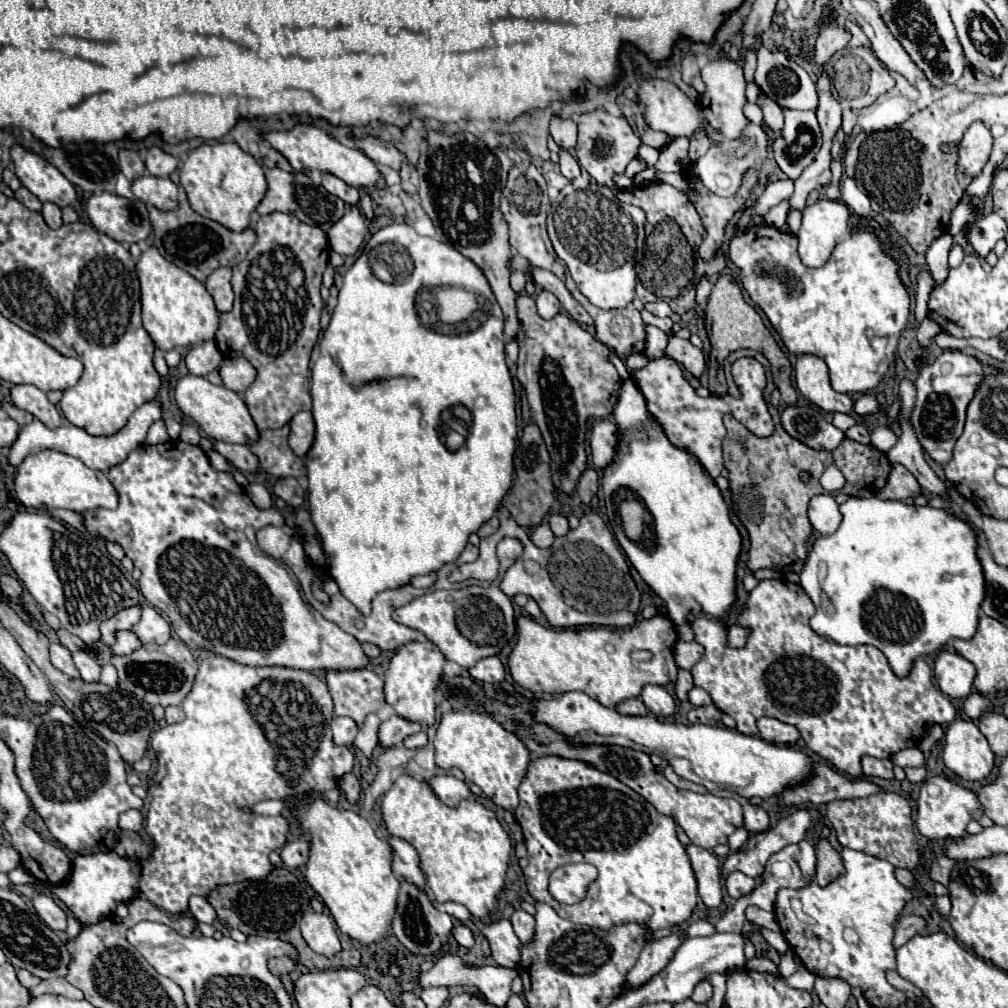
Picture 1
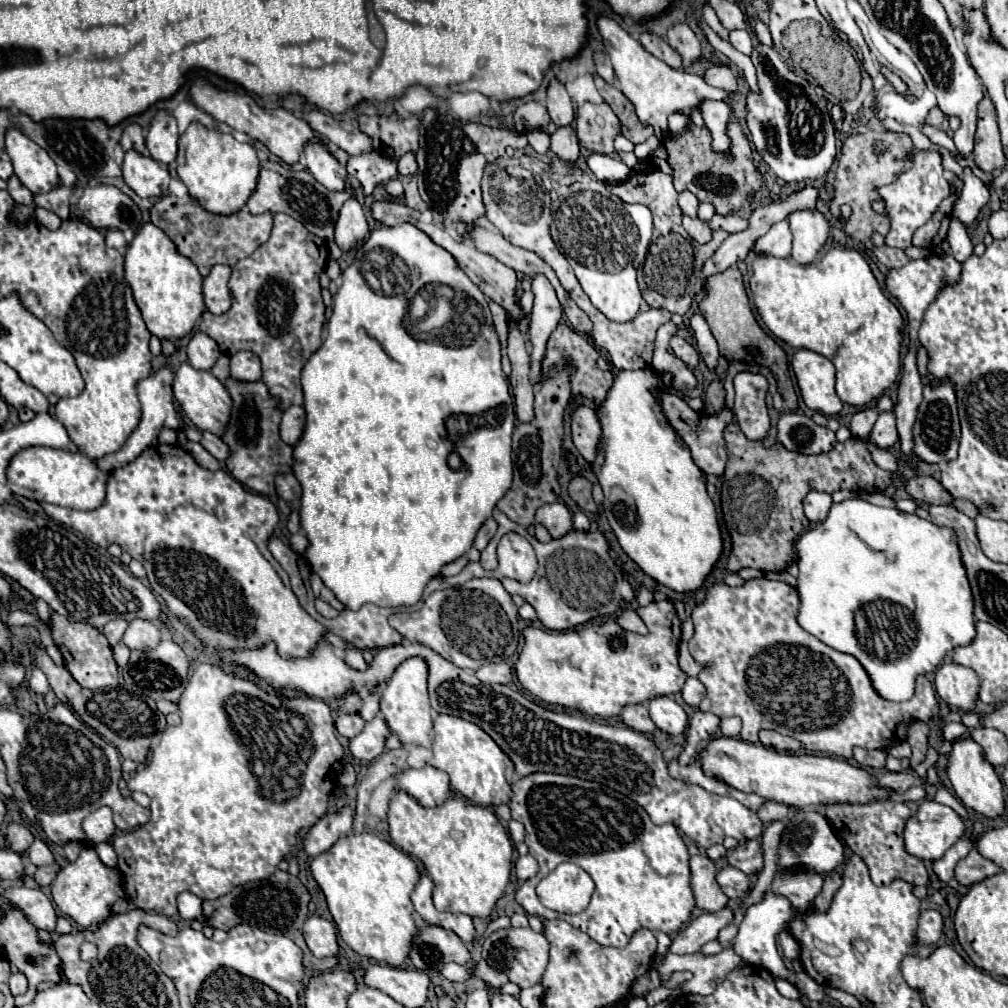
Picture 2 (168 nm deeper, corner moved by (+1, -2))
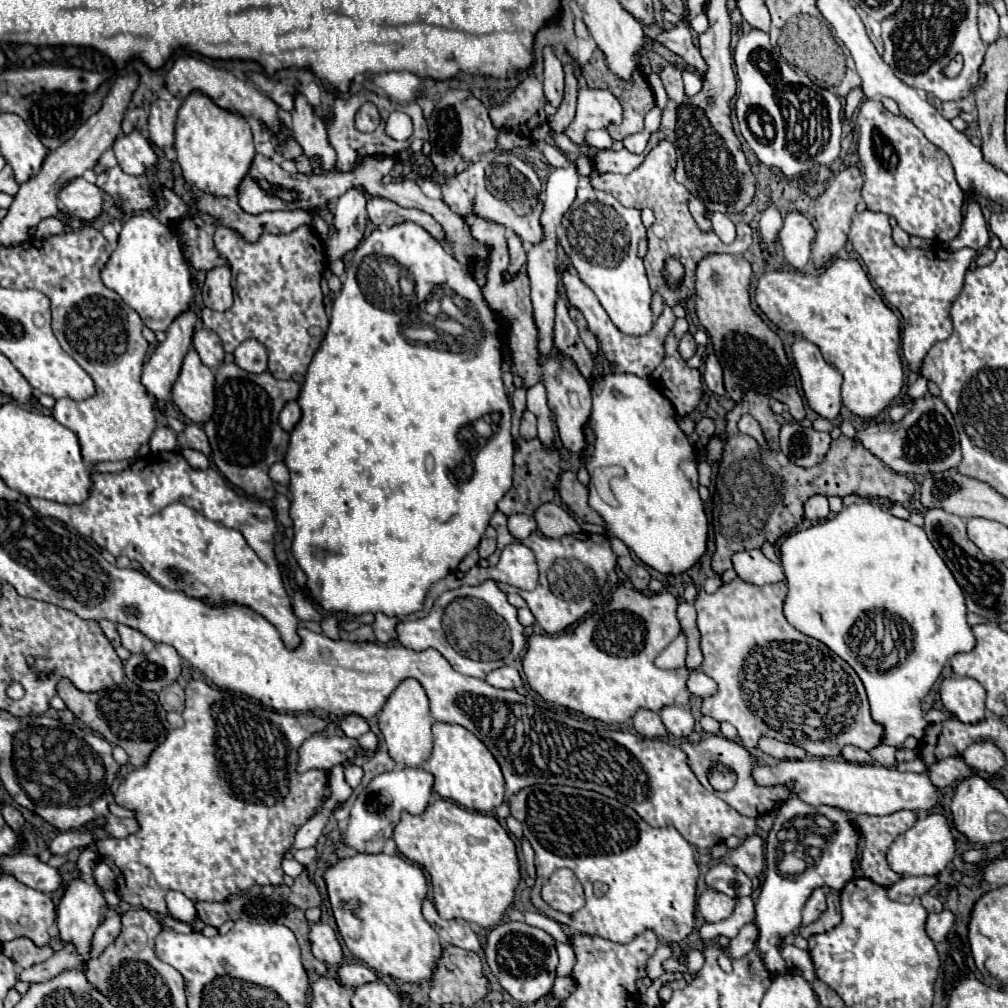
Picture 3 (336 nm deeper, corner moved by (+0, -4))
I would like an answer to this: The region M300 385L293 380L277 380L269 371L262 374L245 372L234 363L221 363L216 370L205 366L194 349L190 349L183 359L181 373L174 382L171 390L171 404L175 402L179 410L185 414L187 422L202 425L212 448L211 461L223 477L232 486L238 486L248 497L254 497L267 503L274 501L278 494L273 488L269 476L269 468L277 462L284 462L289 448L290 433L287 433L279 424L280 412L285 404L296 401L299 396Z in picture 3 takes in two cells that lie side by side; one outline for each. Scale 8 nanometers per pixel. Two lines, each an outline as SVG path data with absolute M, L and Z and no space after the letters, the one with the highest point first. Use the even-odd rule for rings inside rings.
M190 349L183 359L170 399L187 416L183 416L187 422L203 425L211 419L216 405L215 370L201 362L196 350Z
M221 363L215 370L215 411L211 419L203 424L212 448L211 461L223 477L232 486L238 486L248 497L254 497L267 503L274 501L278 494L273 488L269 476L269 468L277 462L284 462L289 448L290 433L287 433L279 424L280 412L285 404L296 401L299 396L300 385L293 380L277 380L269 371L262 374L245 372L234 363Z

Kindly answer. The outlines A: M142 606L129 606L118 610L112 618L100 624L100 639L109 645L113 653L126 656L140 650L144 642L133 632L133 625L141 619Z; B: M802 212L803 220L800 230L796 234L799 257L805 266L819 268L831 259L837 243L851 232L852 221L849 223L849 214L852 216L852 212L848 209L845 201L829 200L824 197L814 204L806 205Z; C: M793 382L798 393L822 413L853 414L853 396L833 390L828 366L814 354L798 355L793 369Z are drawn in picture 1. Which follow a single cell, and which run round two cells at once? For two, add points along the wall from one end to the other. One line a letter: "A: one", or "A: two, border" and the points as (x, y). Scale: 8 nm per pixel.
A: two, border (131, 629), (117, 630), (113, 634), (113, 643), (109, 646)
B: one
C: one

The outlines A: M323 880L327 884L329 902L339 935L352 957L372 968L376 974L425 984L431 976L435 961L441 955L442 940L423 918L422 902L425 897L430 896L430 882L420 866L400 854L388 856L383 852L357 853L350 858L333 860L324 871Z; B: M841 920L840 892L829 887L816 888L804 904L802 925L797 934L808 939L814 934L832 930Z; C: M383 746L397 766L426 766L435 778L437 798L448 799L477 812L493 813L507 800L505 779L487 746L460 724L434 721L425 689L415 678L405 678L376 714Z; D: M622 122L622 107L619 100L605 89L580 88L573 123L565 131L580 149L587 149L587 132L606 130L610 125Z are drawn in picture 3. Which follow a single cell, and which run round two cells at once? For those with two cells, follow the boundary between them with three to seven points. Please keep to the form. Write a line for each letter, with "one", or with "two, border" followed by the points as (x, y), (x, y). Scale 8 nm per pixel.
A: one
B: two, border (823, 888), (825, 892), (825, 908), (812, 922), (802, 925)
C: two, border (434, 721), (431, 726), (432, 748), (425, 764)
D: one

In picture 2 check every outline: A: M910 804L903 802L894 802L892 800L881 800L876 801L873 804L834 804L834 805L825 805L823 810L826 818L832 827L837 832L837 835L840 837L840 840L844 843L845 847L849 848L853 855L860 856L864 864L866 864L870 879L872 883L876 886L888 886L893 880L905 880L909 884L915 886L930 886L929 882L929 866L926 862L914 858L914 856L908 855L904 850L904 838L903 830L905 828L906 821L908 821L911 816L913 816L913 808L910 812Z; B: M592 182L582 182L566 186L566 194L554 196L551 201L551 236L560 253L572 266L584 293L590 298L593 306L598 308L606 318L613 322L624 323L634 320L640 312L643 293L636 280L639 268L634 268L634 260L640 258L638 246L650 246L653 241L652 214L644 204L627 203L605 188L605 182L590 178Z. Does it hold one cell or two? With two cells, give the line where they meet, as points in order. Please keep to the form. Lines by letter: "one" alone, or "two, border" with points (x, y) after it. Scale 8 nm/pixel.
A: one
B: one

